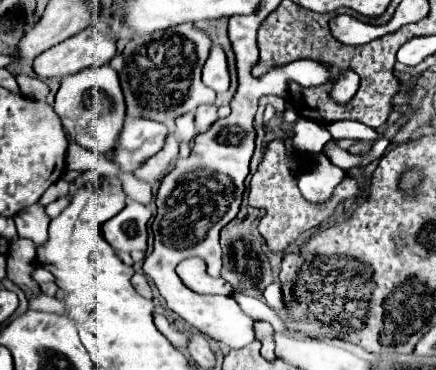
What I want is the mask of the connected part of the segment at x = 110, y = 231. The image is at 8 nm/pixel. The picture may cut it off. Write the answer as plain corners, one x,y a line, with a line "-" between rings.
127,202
127,206
115,214
103,226
105,240
121,252
147,250
147,222
151,218
151,210
139,202

